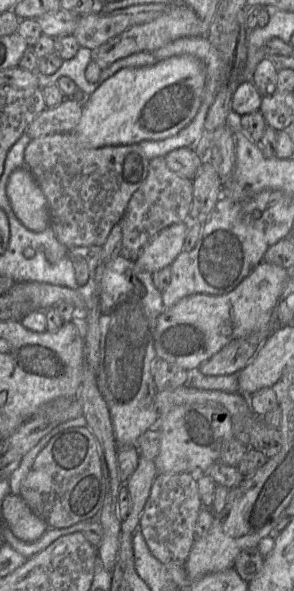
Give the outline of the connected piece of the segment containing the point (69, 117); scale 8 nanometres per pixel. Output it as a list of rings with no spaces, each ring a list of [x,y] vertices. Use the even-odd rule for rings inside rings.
[[[65,98],[59,105],[46,108],[24,133],[31,139],[58,132],[71,132],[79,123],[84,100]]]

